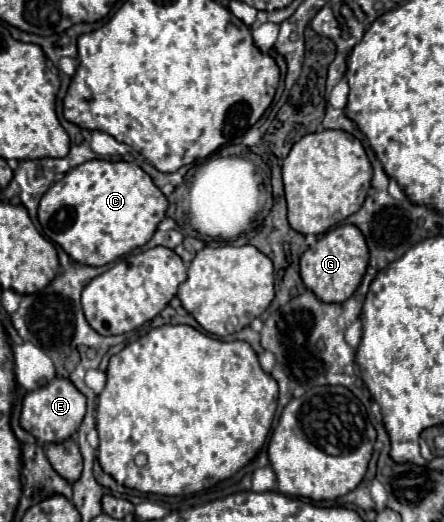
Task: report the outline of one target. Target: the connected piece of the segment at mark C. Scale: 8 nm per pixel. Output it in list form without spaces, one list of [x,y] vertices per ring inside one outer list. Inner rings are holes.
[[[89,160],[81,166],[69,170],[57,184],[53,184],[39,202],[39,222],[43,234],[59,244],[75,262],[87,266],[105,266],[115,262],[117,258],[133,252],[135,248],[145,246],[159,222],[165,218],[169,208],[163,192],[153,184],[153,180],[131,162],[109,162],[109,160]]]

